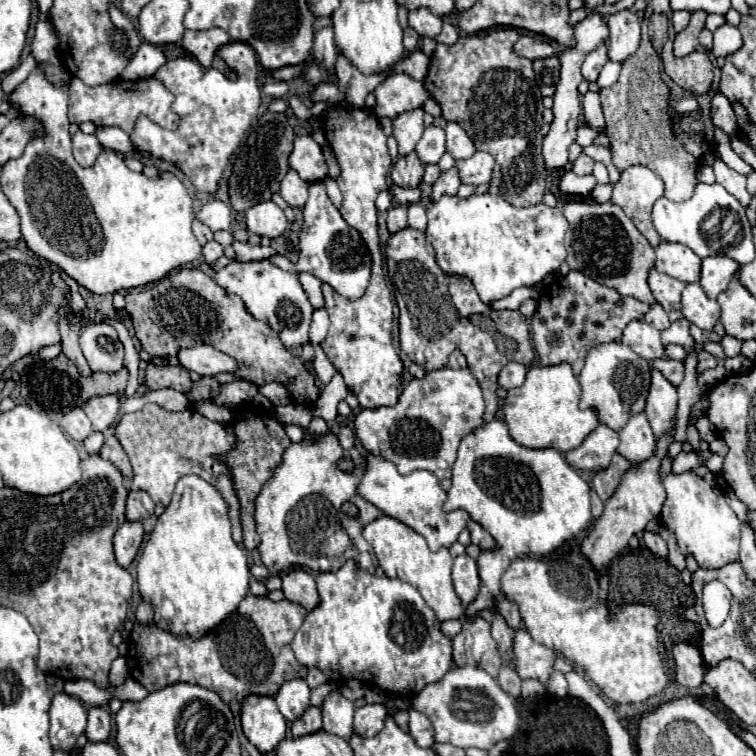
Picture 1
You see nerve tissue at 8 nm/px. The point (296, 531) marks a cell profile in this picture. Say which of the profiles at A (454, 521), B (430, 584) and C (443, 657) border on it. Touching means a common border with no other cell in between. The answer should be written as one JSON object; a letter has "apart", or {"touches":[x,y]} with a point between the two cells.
{"A":{"touches":[361,494]},"B":{"touches":[368,542]},"C":{"touches":[339,567]}}

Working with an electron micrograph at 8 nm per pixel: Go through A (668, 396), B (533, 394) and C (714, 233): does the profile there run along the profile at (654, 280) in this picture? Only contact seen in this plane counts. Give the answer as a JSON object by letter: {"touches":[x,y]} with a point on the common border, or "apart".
{"A":"apart","B":"apart","C":"apart"}

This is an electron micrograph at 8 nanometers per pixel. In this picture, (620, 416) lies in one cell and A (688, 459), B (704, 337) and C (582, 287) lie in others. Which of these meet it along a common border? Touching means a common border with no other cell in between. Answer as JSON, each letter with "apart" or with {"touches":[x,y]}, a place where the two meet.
{"A":"apart","B":"apart","C":{"touches":[591,348]}}

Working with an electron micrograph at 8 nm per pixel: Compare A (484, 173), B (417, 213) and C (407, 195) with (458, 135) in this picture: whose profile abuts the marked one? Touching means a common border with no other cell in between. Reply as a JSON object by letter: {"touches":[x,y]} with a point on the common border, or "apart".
{"A":{"touches":[467,158]},"B":"apart","C":"apart"}

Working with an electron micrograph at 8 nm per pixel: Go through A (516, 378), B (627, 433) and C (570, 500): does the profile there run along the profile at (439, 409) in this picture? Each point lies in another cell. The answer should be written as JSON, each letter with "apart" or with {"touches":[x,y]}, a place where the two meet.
{"A":"apart","B":"apart","C":{"touches":[458,447]}}

